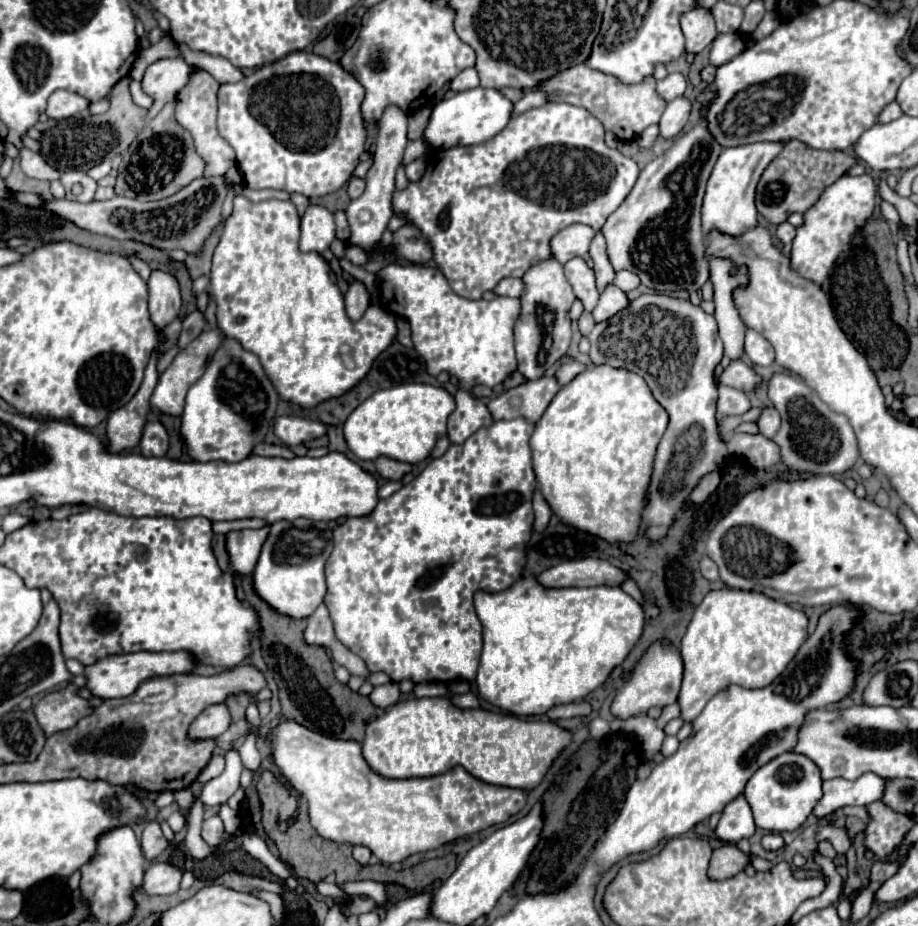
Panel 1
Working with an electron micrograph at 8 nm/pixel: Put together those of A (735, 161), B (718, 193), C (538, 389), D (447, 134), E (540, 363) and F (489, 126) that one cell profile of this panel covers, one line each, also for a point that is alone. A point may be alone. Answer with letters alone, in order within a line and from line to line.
A B
C
D F
E

